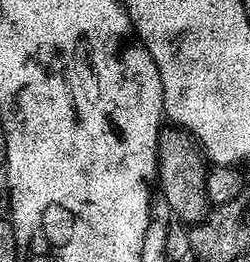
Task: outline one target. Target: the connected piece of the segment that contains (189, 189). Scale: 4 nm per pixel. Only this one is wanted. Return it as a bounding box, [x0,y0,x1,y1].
[156,126,209,226]

